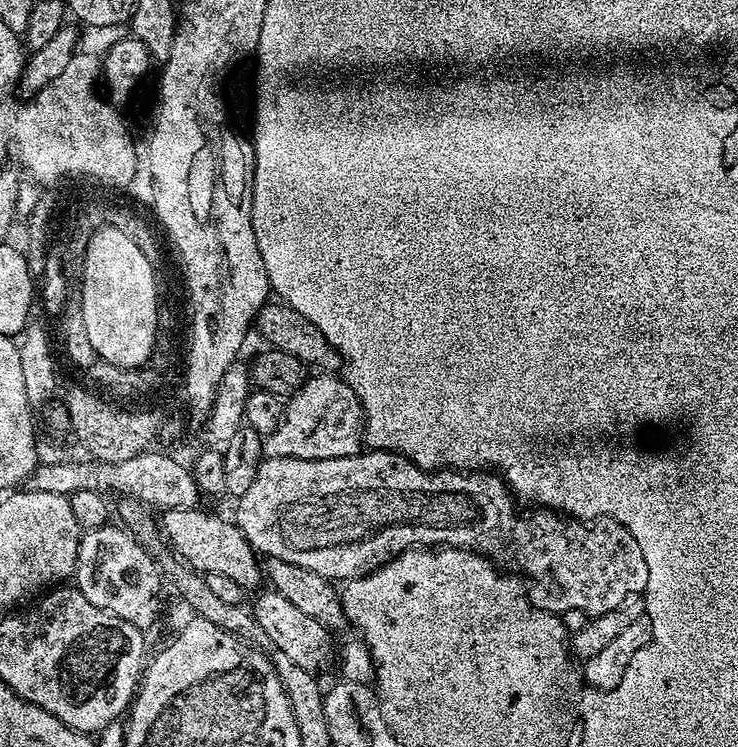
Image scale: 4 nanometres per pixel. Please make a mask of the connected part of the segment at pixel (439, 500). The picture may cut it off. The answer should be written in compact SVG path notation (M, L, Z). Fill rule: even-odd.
M364 450L346 458L330 458L329 460L299 460L298 458L264 458L257 466L257 476L249 490L238 498L240 504L236 508L234 522L242 530L242 534L251 542L257 553L265 557L282 558L282 562L290 562L294 566L302 566L307 572L324 576L333 582L347 582L358 576L367 576L376 568L381 568L401 552L417 546L447 546L450 548L469 548L480 556L486 556L493 564L513 574L519 574L528 585L528 595L532 604L547 612L562 613L566 610L586 610L589 617L600 616L604 612L614 610L626 598L626 594L641 594L646 586L646 558L642 554L638 542L634 542L634 534L615 520L605 516L595 520L563 520L552 512L528 512L525 516L516 513L513 493L499 475L488 470L429 470L420 468L414 460L400 455L398 452L383 450Z

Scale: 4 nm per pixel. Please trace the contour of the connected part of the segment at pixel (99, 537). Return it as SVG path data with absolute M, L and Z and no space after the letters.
M123 527L90 528L81 535L74 586L84 595L86 602L94 602L94 606L130 622L134 627L148 630L160 612L160 580L162 581L162 573L156 561L153 560L152 553L141 546L131 532Z

